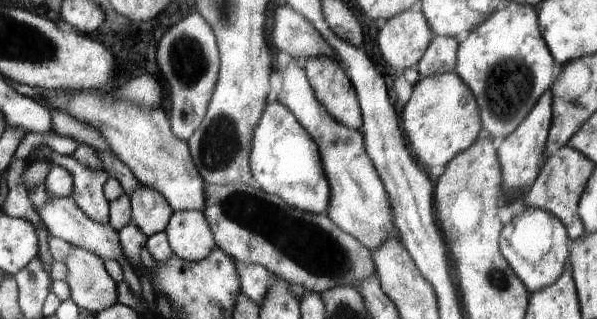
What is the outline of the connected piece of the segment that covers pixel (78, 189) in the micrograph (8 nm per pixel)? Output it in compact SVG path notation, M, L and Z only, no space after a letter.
M53 150L48 154L47 160L54 165L61 165L66 168L74 180L72 184L72 195L70 196L78 205L78 208L94 222L108 224L109 206L104 196L103 186L110 178L104 170L92 170L82 166L77 160L68 156L56 153Z

